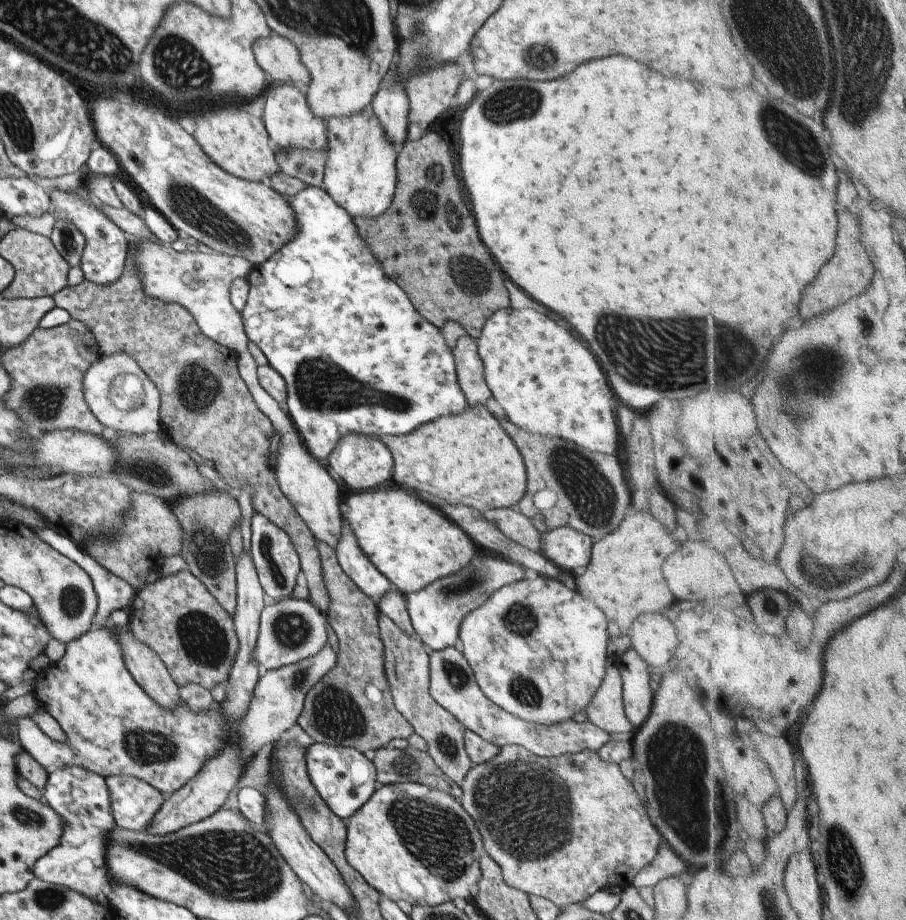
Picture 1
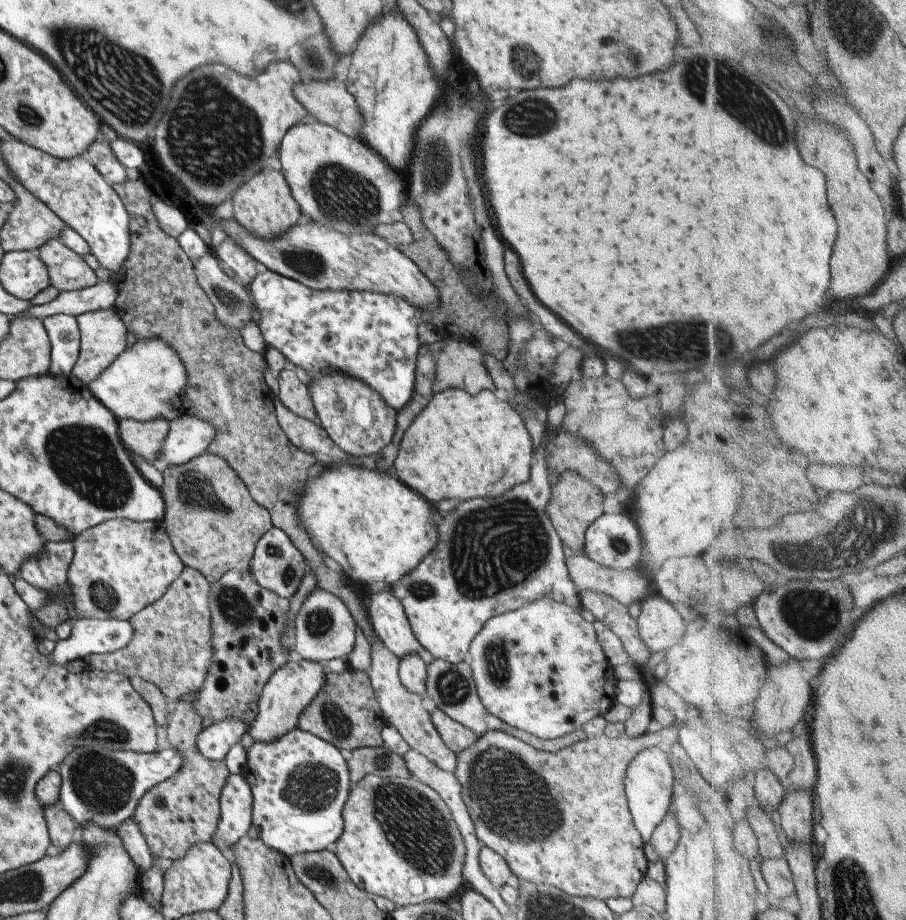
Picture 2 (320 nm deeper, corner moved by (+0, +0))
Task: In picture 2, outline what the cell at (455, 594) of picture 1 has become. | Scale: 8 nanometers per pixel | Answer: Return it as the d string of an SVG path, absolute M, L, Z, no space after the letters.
M561 395L551 397L547 402L543 441L533 453L527 482L515 485L503 494L487 500L473 498L459 502L437 524L436 543L433 548L423 556L412 571L400 576L399 580L386 588L401 604L412 633L427 658L441 659L449 664L467 660L471 639L486 623L487 618L518 609L536 600L551 599L580 612L579 590L569 578L562 542L555 536L546 513L550 501L550 484L544 450L547 449L547 444L552 449L551 444L558 440L556 433L561 427L564 413Z

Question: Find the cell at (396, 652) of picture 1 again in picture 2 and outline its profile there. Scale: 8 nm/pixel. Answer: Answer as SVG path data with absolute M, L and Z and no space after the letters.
M375 636L374 639L375 644L370 648L370 667L367 675L375 702L385 724L391 725L397 730L409 749L419 752L432 763L435 763L441 770L453 773L456 769L457 754L451 752L442 741L442 738L439 738L428 712L421 706L423 695L405 690L405 687L399 682L397 672L399 658L393 656L393 653L389 652L387 647Z

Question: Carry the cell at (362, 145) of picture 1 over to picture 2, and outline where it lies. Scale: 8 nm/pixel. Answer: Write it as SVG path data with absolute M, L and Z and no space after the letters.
M395 7L394 9L391 9L390 11L387 11L383 15L383 10L382 14L379 15L375 20L372 20L364 29L363 32L360 34L360 37L358 38L358 41L354 44L353 50L350 52L350 58L349 58L349 68L346 74L346 81L345 81L345 88L347 89L347 92L355 99L355 102L357 103L358 109L360 110L360 115L362 116L362 129L361 131L361 142L365 143L375 154L376 156L380 156L391 168L393 171L397 171L399 174L403 171L407 171L408 164L410 163L410 156L412 154L412 146L414 145L414 130L415 127L425 118L425 114L427 114L433 104L435 104L435 100L437 100L438 96L438 80L436 79L436 76L434 75L434 72L432 71L432 68L430 67L430 64L428 63L428 58L426 55L426 52L423 50L422 44L419 42L417 33L415 32L415 29L406 21L406 18L402 15L402 12L399 10L399 7Z

